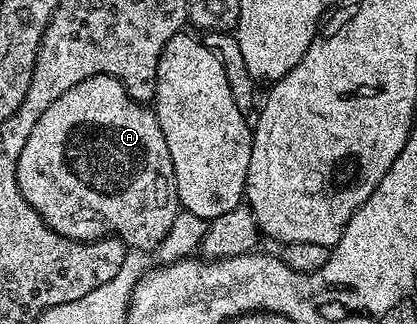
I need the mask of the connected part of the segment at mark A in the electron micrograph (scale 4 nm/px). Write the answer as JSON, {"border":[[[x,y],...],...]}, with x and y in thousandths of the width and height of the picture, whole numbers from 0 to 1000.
{"border":[[[221,231],[211,244],[182,256],[182,269],[153,281],[153,293],[144,293],[144,306],[132,306],[108,336],[106,355],[96,355],[86,392],[77,392],[77,417],[67,417],[67,441],[58,441],[58,466],[48,466],[48,491],[38,503],[38,552],[48,602],[89,651],[113,701],[139,731],[158,731],[173,744],[242,744],[249,731],[276,728],[302,756],[305,772],[353,775],[350,769],[360,769],[360,775],[369,775],[393,738],[393,725],[403,725],[422,664],[432,654],[412,478],[403,478],[403,441],[393,441],[393,404],[384,404],[379,358],[369,349],[367,333],[312,299],[302,265],[283,241],[259,231]]]}

